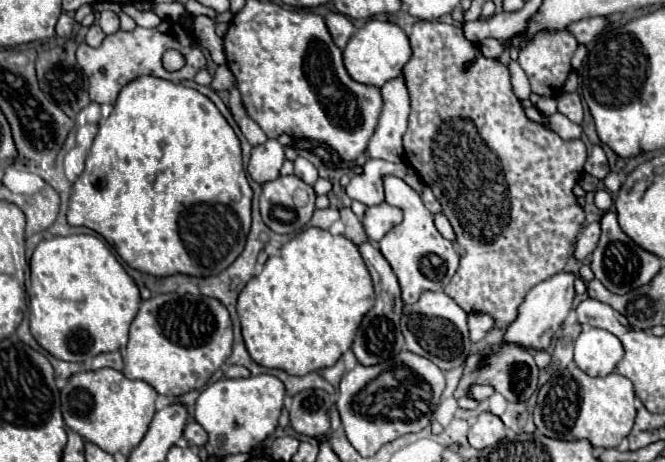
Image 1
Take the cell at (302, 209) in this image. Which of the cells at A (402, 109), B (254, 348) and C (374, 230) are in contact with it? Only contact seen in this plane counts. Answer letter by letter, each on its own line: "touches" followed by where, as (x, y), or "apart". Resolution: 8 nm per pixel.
A: apart
B: touches (300, 230)
C: apart

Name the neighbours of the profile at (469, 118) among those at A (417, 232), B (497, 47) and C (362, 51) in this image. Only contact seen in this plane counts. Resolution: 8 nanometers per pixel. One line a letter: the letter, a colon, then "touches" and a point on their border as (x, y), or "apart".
A: touches (456, 270)
B: touches (484, 54)
C: touches (411, 52)

